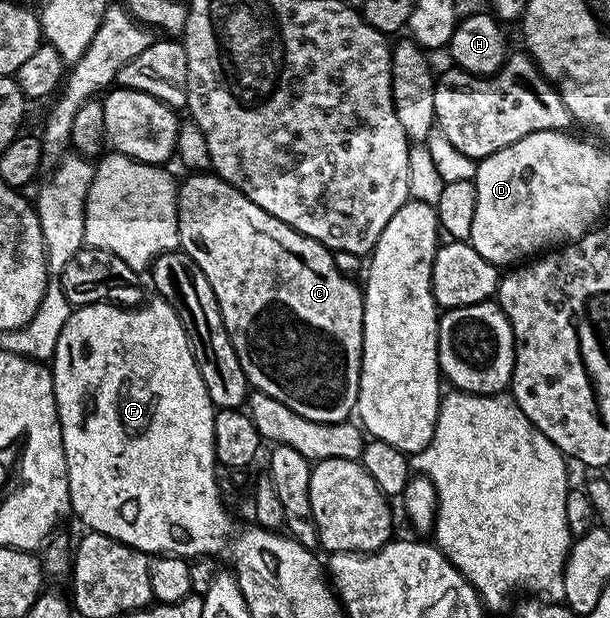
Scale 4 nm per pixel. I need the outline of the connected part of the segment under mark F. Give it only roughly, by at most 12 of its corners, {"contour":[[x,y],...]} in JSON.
{"contour":[[169,301],[73,308],[50,368],[84,527],[232,537]]}

